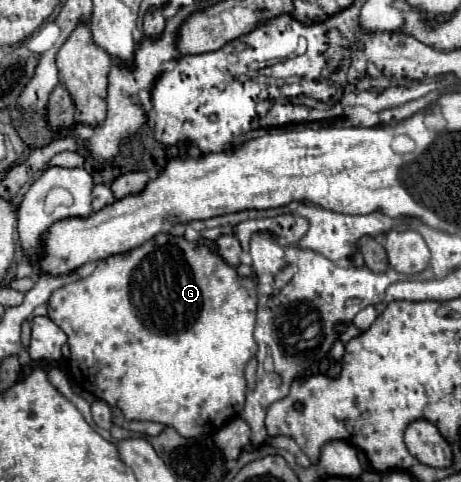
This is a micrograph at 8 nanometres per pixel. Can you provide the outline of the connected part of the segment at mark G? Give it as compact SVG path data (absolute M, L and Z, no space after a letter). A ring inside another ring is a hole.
M158 234L156 238L148 240L146 244L124 252L110 256L106 260L100 260L96 270L80 278L56 292L52 292L48 300L48 318L64 330L68 336L68 346L70 346L70 378L76 382L82 390L94 394L96 398L108 402L110 406L118 406L126 420L154 420L162 422L164 426L174 426L184 438L198 438L202 434L214 434L220 430L226 420L238 416L244 396L246 396L246 380L244 380L244 366L246 362L256 354L258 346L254 340L254 322L256 322L256 302L258 302L258 292L256 292L256 282L252 278L240 278L236 268L226 264L222 256L214 254L208 246L188 242L182 236L170 236L170 234Z

